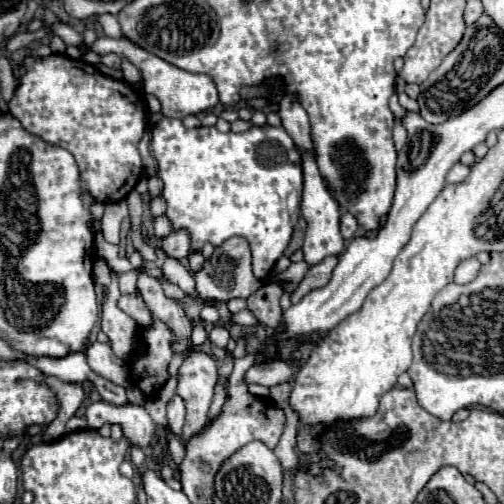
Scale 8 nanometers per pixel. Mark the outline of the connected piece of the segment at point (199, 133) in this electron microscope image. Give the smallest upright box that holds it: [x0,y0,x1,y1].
[149,117,303,281]

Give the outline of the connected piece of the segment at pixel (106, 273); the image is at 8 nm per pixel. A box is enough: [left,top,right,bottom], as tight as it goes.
[93,257,111,287]

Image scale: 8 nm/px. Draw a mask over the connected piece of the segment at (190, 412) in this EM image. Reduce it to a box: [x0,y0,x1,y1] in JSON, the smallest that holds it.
[175,347,217,443]

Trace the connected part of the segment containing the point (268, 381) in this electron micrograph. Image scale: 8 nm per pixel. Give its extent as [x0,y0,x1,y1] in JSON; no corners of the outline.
[245,361,297,387]

